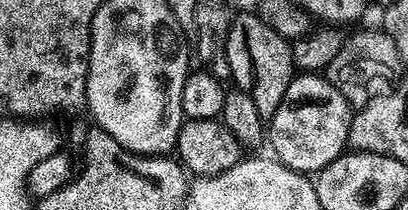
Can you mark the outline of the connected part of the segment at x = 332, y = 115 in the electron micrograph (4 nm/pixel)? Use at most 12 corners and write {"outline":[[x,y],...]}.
{"outline":[[298,74],[268,120],[284,166],[317,174],[347,151],[350,104]]}

